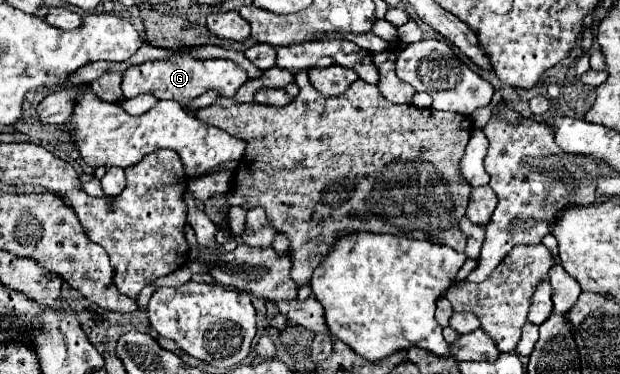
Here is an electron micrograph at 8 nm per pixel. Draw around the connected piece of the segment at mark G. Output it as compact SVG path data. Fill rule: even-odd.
M173 55L161 61L147 61L141 65L131 65L121 81L121 89L125 97L135 97L137 93L153 93L157 99L173 99L181 105L187 105L193 97L203 95L205 91L213 89L221 97L233 99L237 89L247 81L247 73L225 59L193 59L189 55Z

